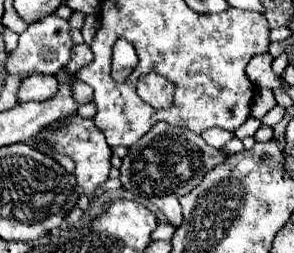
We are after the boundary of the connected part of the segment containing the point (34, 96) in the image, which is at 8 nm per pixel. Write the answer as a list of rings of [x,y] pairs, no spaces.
[[[31,75],[21,81],[17,99],[19,99],[19,103],[45,101],[45,99],[53,97],[53,91],[57,91],[57,77],[55,75]]]

